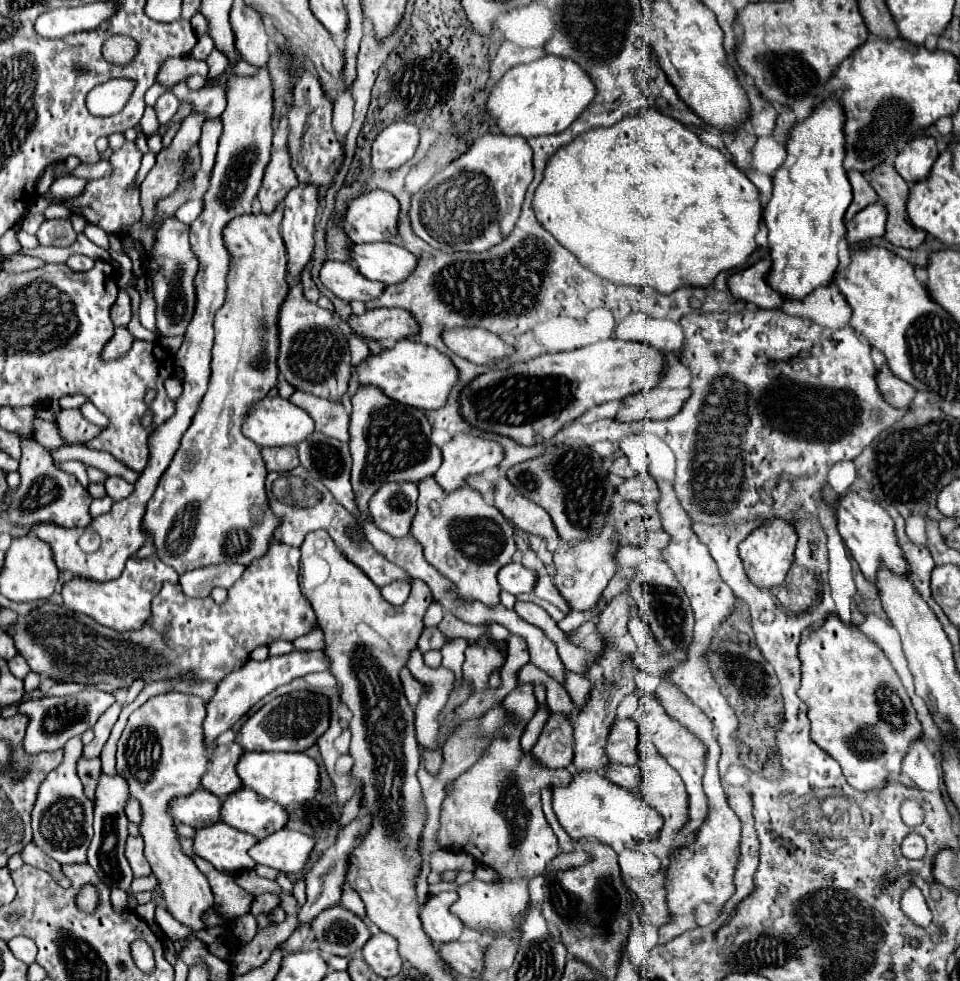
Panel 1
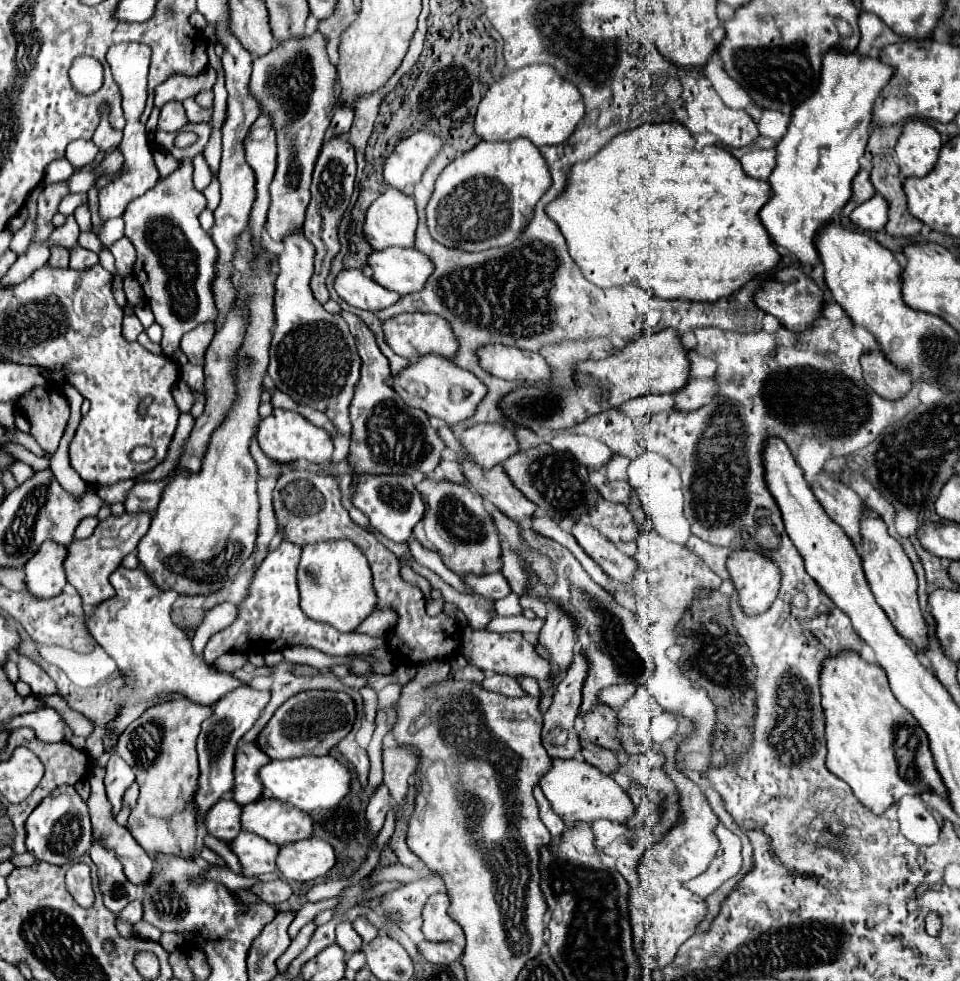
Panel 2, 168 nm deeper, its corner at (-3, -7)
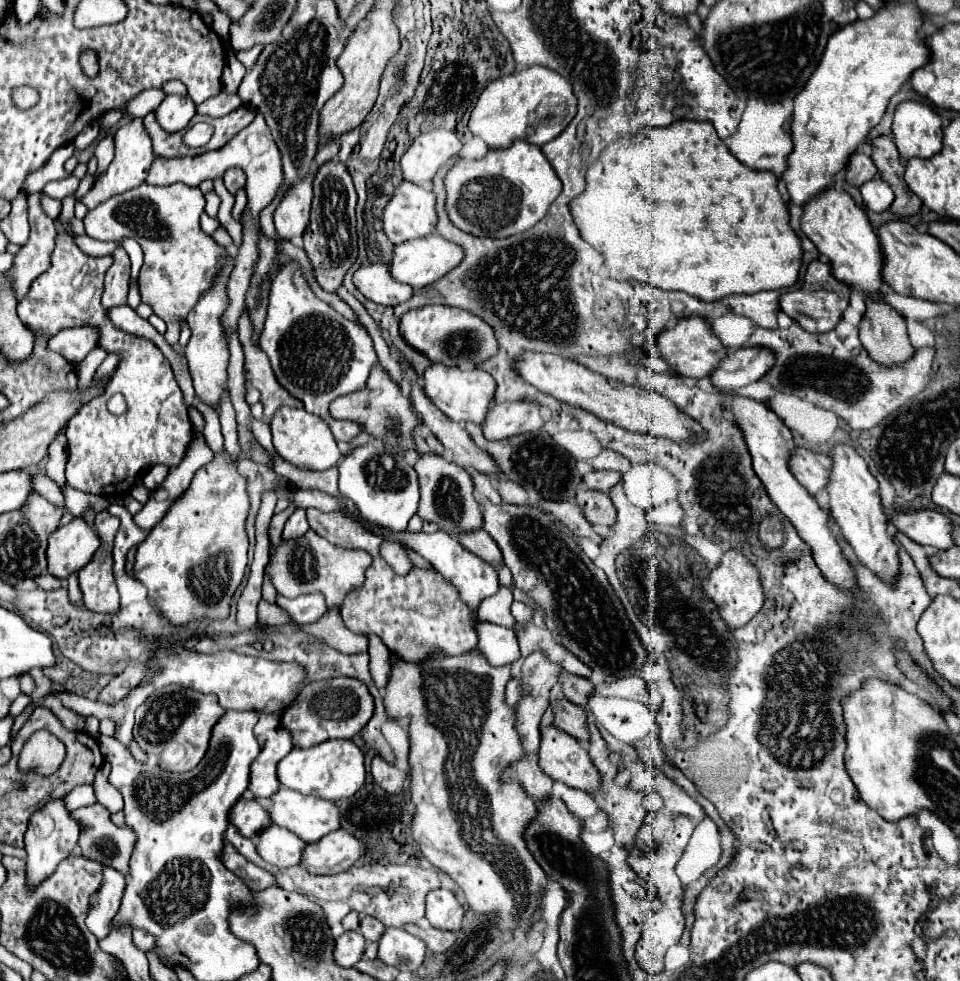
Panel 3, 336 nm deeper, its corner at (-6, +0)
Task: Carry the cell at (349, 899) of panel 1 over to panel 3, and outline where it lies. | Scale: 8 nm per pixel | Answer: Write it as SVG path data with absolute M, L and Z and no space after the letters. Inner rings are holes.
M364 916L360 920L360 932L364 934L364 938L368 942L378 942L380 936L382 936L382 932L384 932L384 928L386 926L380 920L374 920L374 916Z

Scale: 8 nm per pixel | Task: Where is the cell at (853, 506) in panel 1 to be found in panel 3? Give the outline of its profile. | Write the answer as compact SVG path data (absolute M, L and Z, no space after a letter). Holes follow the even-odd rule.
M794 448L788 458L788 468L792 476L810 492L816 494L818 490L824 490L828 484L832 460L824 454L818 454L810 448Z

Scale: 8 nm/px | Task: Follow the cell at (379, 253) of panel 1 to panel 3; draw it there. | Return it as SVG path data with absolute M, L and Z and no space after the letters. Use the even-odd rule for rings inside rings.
M428 234L424 238L398 244L394 248L394 260L392 260L390 272L398 282L410 284L414 288L424 288L424 286L434 284L442 276L446 276L450 270L454 270L462 262L462 258L464 258L464 252L462 248L458 248L458 244L442 238L440 234Z

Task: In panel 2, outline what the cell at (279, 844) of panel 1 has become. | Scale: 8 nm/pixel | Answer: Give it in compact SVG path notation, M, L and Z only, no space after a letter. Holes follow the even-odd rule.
M315 837L287 843L277 855L277 869L291 881L313 881L323 877L333 865L335 853L331 845Z

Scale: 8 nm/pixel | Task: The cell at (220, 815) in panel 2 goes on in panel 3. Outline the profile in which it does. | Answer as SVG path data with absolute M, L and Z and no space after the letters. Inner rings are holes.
M244 798L238 800L234 812L230 814L232 814L230 822L246 838L256 838L262 830L266 830L272 824L270 812L264 806L260 806L256 800L244 800Z

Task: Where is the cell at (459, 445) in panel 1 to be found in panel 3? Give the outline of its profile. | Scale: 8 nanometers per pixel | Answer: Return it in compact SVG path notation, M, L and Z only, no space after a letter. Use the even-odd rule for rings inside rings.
M534 400L494 404L482 424L488 440L504 440L522 432L536 432L544 424L540 404Z

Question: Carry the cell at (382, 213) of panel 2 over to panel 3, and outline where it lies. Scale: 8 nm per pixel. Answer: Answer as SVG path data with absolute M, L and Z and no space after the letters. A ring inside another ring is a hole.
M402 182L384 208L384 232L392 244L432 234L438 222L436 194L412 182Z

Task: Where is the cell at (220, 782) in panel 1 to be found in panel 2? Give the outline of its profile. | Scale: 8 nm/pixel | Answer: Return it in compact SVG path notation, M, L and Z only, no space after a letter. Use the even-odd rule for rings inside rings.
M239 743L235 753L235 787L231 793L235 803L253 803L261 797L257 771L269 761L271 759L255 743Z

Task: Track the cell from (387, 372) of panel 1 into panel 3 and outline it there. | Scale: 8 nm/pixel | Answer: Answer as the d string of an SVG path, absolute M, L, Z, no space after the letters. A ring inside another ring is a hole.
M432 364L430 368L426 368L424 374L424 392L426 396L454 422L462 422L462 420L470 420L476 424L482 424L488 412L488 404L494 398L494 378L484 372L482 368L450 368L450 366L442 366L442 364Z

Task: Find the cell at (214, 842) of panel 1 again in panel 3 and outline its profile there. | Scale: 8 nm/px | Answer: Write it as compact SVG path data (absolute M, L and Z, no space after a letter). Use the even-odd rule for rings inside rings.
M272 824L256 838L260 856L278 868L290 868L300 864L306 842L300 840L294 832Z

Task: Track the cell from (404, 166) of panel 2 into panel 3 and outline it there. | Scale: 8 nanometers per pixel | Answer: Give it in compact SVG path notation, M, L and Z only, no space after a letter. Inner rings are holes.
M432 130L420 134L408 152L402 156L404 180L410 180L422 188L430 188L432 178L450 158L460 156L462 142L454 132Z

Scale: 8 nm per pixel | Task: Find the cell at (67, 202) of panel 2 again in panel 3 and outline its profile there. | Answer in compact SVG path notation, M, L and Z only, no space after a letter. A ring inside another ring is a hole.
M68 176L68 178L62 178L62 180L52 180L44 186L44 192L52 198L58 198L58 200L64 200L68 194L76 192L78 188L78 180L76 176Z

